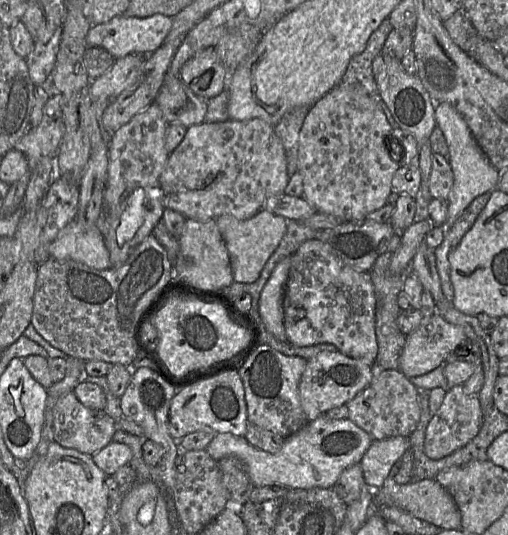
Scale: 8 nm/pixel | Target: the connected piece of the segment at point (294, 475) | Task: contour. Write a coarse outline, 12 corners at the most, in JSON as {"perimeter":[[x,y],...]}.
{"perimeter":[[320,415],[274,454],[216,434],[205,450],[253,486],[331,488],[372,437]]}

